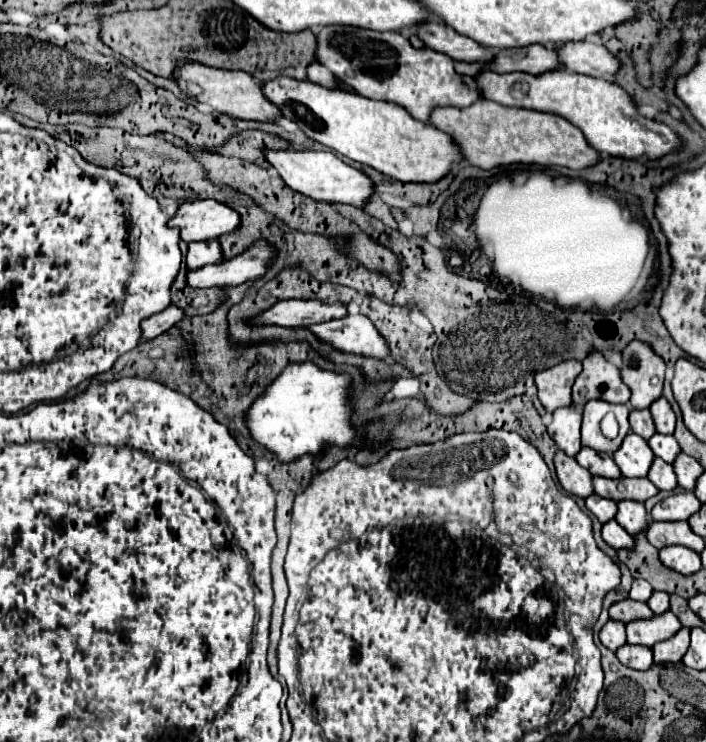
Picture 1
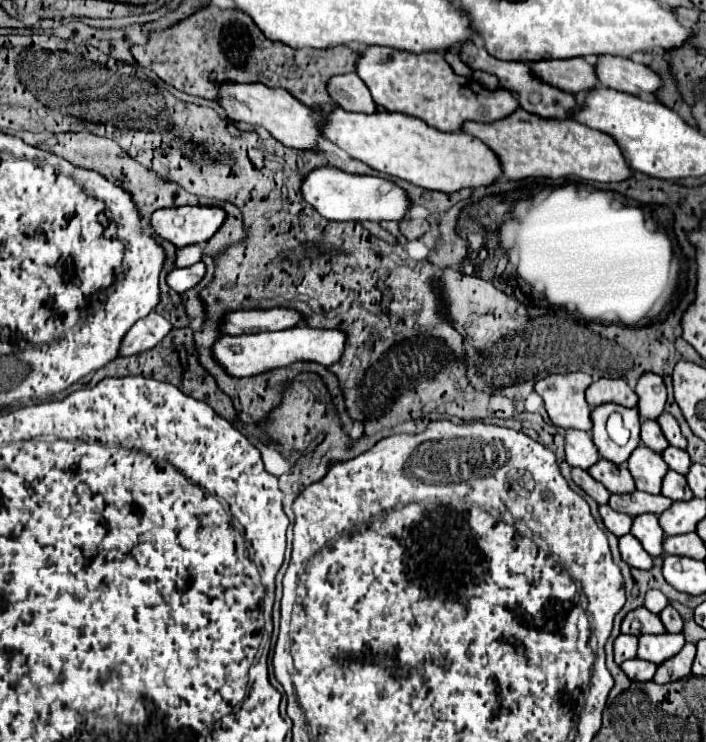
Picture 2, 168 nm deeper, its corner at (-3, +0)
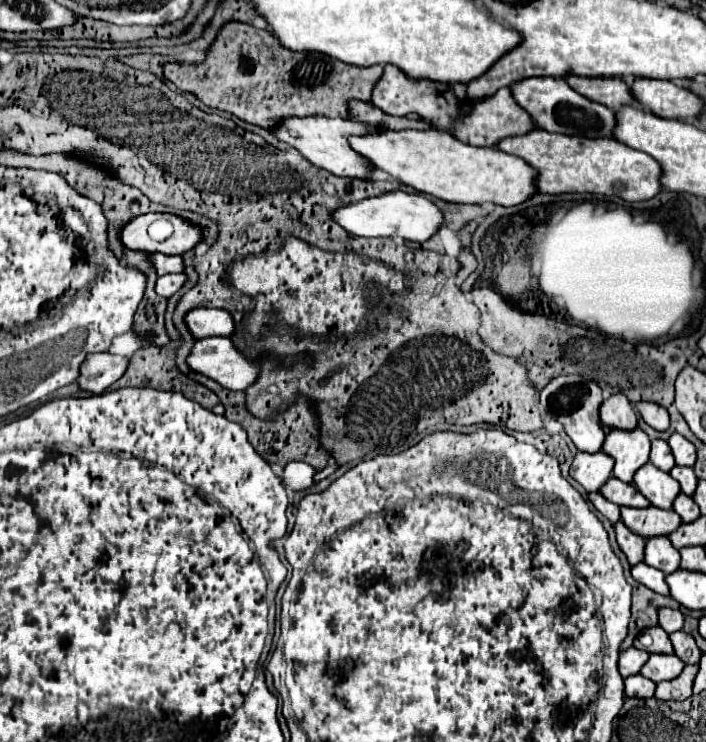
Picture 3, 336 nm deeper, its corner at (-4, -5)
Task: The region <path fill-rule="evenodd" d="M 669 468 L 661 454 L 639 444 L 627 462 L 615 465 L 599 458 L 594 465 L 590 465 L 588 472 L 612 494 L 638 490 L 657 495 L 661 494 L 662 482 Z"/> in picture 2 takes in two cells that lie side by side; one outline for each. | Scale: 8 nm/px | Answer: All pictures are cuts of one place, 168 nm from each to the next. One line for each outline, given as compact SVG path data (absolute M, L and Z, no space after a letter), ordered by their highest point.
M639 444L627 459L629 472L633 476L638 491L657 495L661 494L663 479L670 468L663 461L661 454Z
M599 458L594 465L590 465L588 472L591 477L600 481L609 493L624 494L636 490L627 462L615 465L611 461Z

